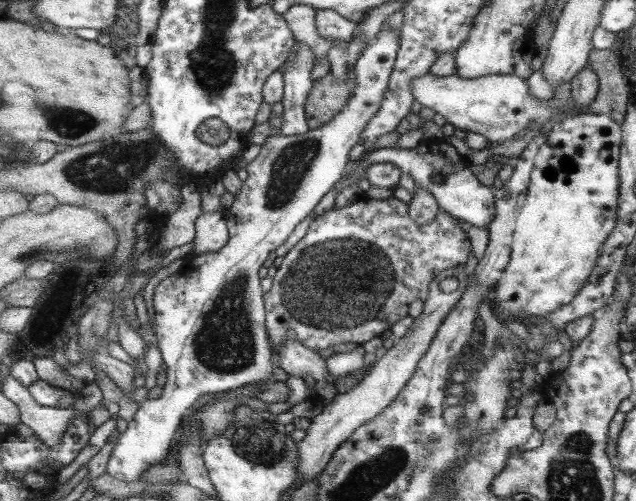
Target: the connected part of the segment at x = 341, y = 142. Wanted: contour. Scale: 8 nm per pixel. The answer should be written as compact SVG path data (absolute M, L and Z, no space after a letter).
M392 28L382 29L373 42L364 49L356 61L356 86L344 109L328 124L306 133L272 136L261 145L259 155L248 166L249 176L242 182L239 193L229 209L224 209L224 219L229 229L228 242L222 248L204 254L189 252L177 272L162 280L154 290L155 331L158 348L168 368L168 382L158 399L140 403L134 420L126 431L116 438L112 455L107 463L107 474L117 481L139 481L152 467L166 459L171 452L179 427L186 414L197 403L198 397L208 393L231 392L245 385L258 382L286 382L289 375L276 364L276 353L271 345L267 325L264 325L264 300L260 287L260 267L268 255L280 247L296 229L296 225L312 213L316 204L343 177L349 161L348 153L361 141L368 121L376 115L382 97L386 93L399 47L399 39Z

